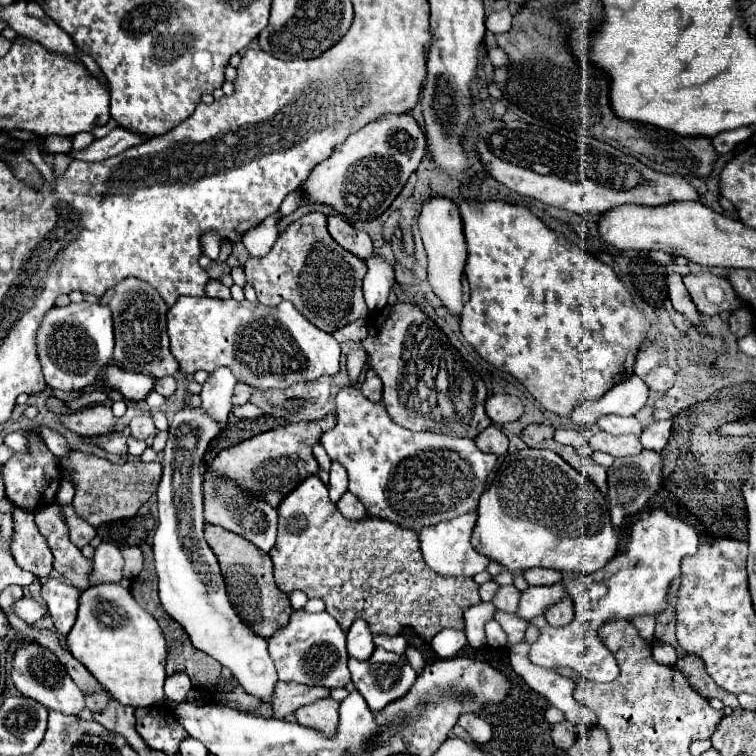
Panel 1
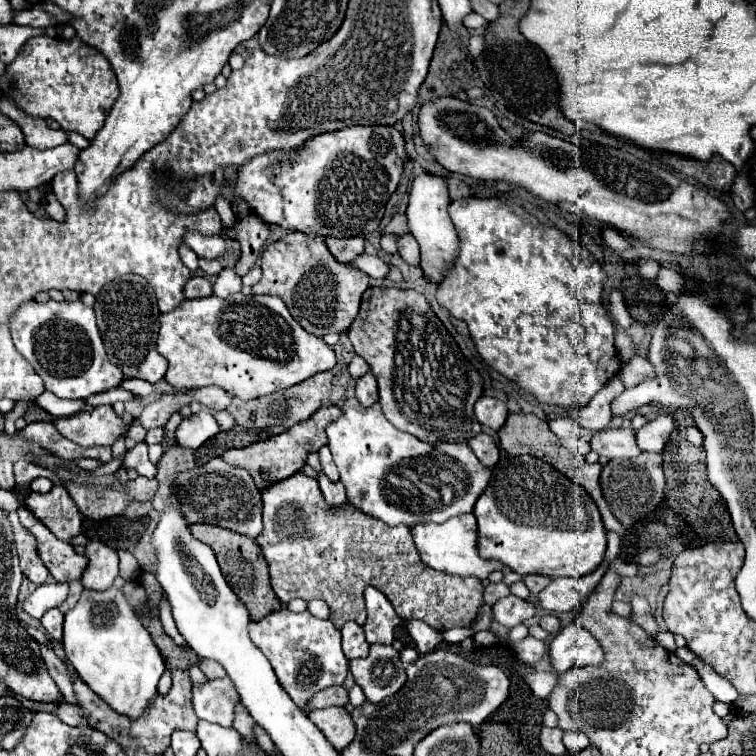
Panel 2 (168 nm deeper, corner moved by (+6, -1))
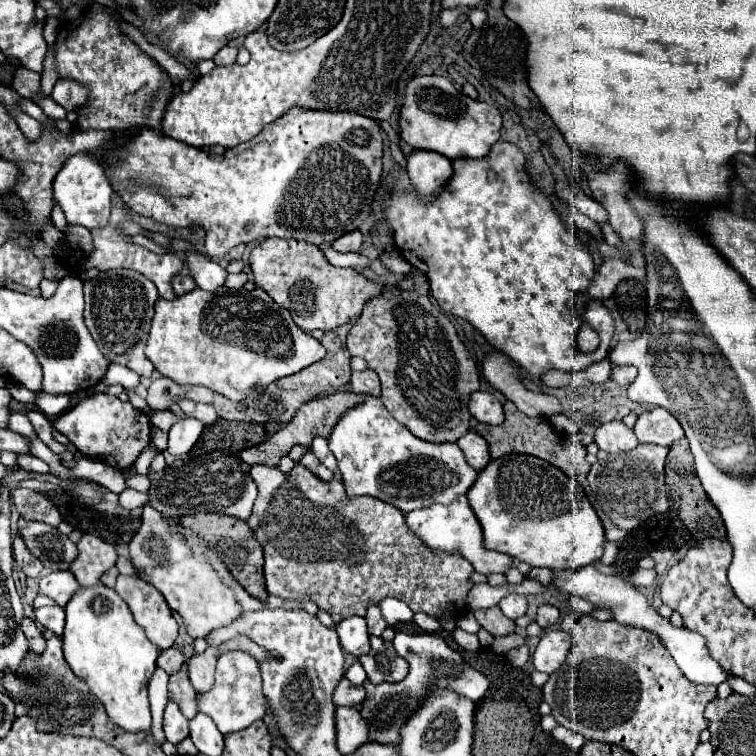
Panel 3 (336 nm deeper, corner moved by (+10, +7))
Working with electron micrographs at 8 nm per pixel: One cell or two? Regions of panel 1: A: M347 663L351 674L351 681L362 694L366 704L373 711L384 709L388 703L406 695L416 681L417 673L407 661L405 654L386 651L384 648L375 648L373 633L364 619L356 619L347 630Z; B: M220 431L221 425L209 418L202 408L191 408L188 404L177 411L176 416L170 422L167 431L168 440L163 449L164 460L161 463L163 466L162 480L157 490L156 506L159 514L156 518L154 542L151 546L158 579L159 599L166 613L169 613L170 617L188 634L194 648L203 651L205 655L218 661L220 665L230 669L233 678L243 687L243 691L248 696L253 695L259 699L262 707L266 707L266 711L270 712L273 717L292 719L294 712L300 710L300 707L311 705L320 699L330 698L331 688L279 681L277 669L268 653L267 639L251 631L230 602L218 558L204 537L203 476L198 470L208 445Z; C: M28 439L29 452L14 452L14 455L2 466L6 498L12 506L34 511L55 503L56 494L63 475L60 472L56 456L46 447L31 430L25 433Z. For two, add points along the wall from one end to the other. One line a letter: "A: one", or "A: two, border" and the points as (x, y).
A: two, border (375, 648), (365, 659), (358, 659), (354, 656), (349, 658)
B: two, border (279, 681), (273, 690), (270, 711)
C: one

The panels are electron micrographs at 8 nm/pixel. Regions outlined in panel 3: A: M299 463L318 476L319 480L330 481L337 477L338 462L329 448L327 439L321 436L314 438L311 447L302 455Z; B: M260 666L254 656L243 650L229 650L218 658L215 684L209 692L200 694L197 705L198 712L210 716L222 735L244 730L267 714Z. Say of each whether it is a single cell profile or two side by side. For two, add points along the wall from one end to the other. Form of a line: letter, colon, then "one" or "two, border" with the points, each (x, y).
A: two, border (310, 448), (322, 462), (336, 476)
B: one

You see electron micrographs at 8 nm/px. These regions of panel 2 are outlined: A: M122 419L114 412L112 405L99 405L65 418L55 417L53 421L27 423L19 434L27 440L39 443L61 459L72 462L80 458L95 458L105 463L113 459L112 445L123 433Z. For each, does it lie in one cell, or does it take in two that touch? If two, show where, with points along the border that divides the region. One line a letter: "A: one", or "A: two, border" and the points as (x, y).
A: two, border (53, 421), (53, 425), (71, 441), (83, 446), (109, 445), (111, 447)

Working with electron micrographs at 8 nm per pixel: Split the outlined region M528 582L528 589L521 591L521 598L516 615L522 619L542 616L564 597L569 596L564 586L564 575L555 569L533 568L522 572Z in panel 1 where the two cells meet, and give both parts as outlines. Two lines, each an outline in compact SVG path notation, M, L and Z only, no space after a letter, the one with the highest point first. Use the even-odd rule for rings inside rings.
M533 568L522 572L528 586L548 586L563 582L564 575L555 569Z
M564 582L548 586L529 586L521 591L520 603L515 614L530 622L531 619L544 615L549 607L567 596L569 594Z

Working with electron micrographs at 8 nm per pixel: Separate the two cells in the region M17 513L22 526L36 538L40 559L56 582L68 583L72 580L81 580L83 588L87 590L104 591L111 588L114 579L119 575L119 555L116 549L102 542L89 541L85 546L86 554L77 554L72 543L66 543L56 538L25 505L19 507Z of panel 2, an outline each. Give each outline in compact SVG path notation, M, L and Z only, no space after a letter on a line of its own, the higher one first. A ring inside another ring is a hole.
M25 505L19 507L17 513L22 526L36 538L40 559L56 582L79 580L88 566L86 555L77 554L72 543L56 538Z
M89 541L85 548L88 566L79 578L83 588L97 591L108 590L119 575L117 550L97 541Z

